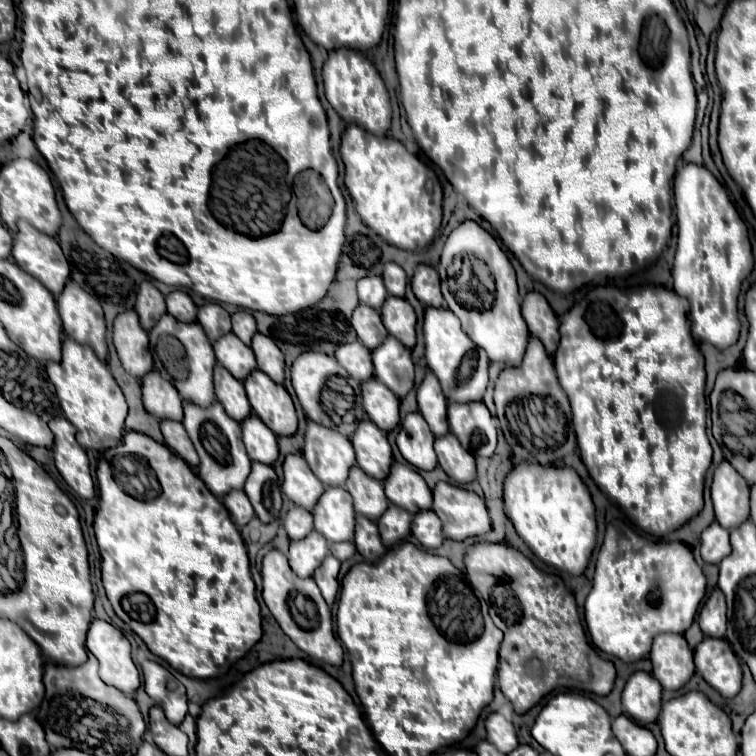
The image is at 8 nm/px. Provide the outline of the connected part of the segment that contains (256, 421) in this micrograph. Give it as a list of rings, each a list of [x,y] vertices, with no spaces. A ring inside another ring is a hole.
[[[251,412],[241,422],[241,430],[243,430],[243,442],[245,442],[249,458],[271,466],[279,454],[277,438],[275,438],[273,430],[269,430],[269,426],[265,426],[263,420],[255,412]]]

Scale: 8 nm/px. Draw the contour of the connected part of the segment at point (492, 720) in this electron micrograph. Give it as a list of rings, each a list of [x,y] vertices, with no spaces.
[[[491,712],[485,718],[485,730],[487,730],[487,740],[503,754],[509,754],[509,750],[513,750],[513,746],[519,744],[513,724],[507,722],[507,718],[499,712]]]

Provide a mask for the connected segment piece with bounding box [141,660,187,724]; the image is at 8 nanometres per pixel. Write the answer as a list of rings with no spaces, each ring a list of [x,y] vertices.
[[[145,660],[141,670],[147,694],[165,710],[169,722],[179,724],[187,716],[185,686],[155,660]]]

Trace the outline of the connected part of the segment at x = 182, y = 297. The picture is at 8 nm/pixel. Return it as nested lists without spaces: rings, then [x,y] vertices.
[[[173,290],[171,294],[165,296],[167,300],[167,312],[171,316],[175,316],[177,320],[181,322],[191,322],[195,320],[195,314],[197,314],[197,306],[195,302],[191,300],[191,296],[183,290]]]

